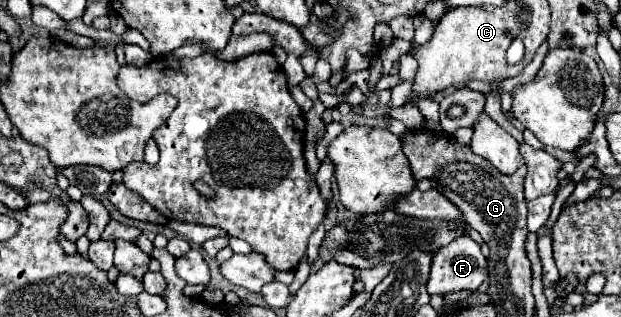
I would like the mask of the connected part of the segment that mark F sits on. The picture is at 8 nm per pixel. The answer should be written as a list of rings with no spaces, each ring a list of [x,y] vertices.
[[[468,235],[454,239],[450,245],[440,247],[432,257],[430,277],[428,277],[428,293],[456,293],[456,291],[476,291],[484,279],[488,277],[486,257],[480,251],[480,245],[472,241]]]

